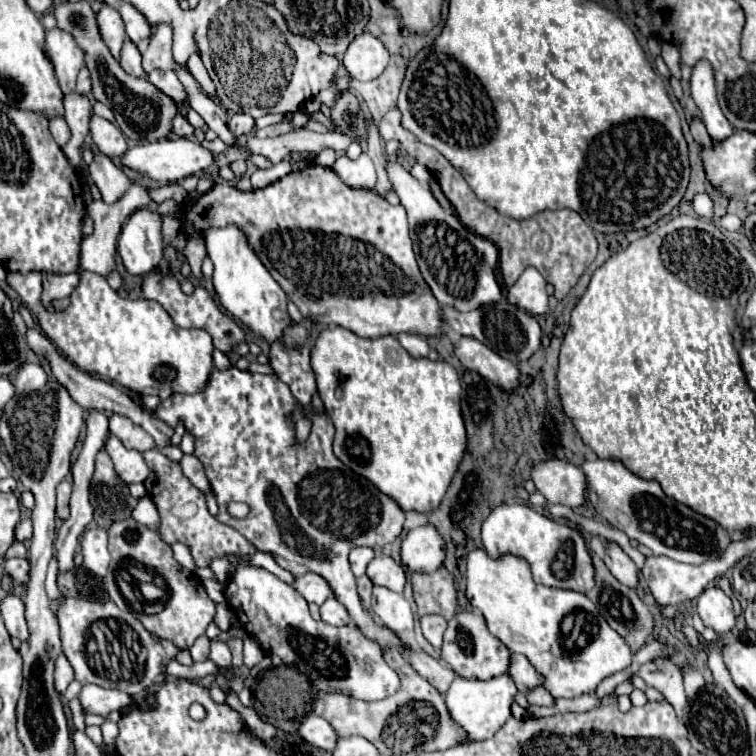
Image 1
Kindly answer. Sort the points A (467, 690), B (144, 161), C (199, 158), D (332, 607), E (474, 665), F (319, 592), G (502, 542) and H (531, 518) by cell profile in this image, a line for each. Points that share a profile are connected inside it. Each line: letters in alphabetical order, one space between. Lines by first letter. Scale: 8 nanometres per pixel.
A
B C
D
E
F
G H

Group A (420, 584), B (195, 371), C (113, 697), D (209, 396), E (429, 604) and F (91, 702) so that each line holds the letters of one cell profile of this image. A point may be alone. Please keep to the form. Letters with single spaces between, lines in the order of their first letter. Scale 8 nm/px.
A E
B
C F
D

